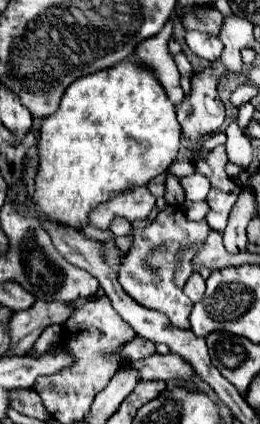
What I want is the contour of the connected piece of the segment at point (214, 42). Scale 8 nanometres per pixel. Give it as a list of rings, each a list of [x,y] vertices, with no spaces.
[[[188,31],[186,33],[186,43],[188,47],[202,59],[206,61],[216,61],[222,53],[222,43],[218,37],[210,37],[208,33],[200,33],[200,31]]]

